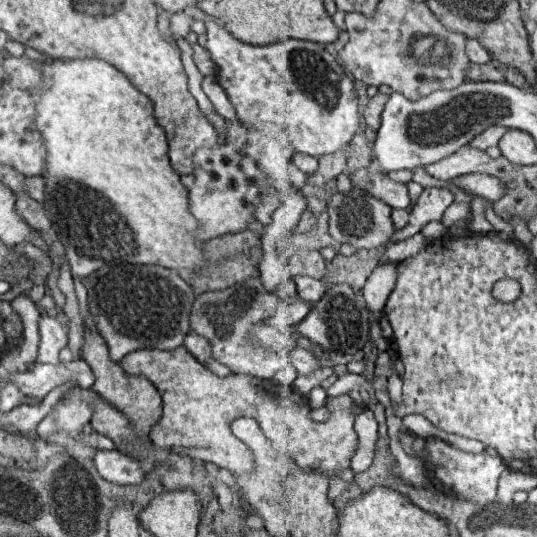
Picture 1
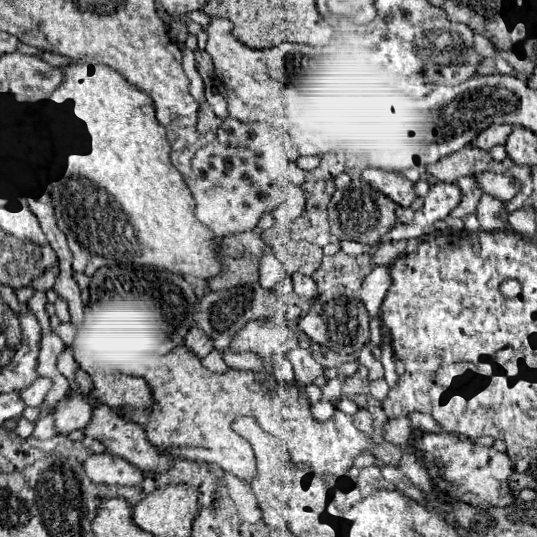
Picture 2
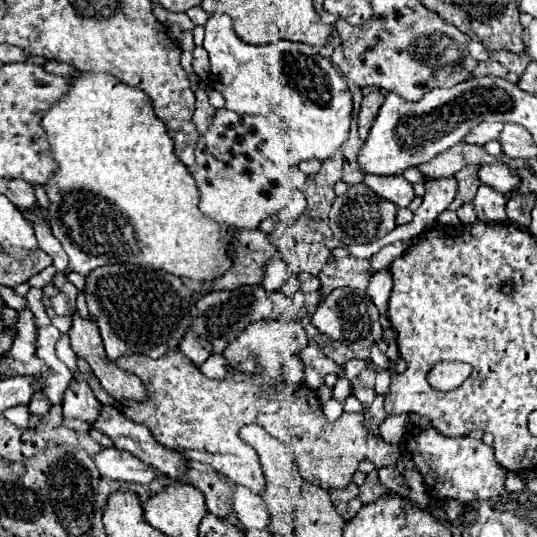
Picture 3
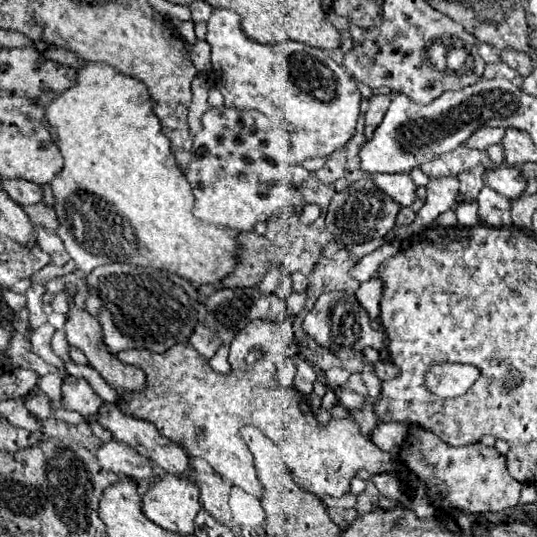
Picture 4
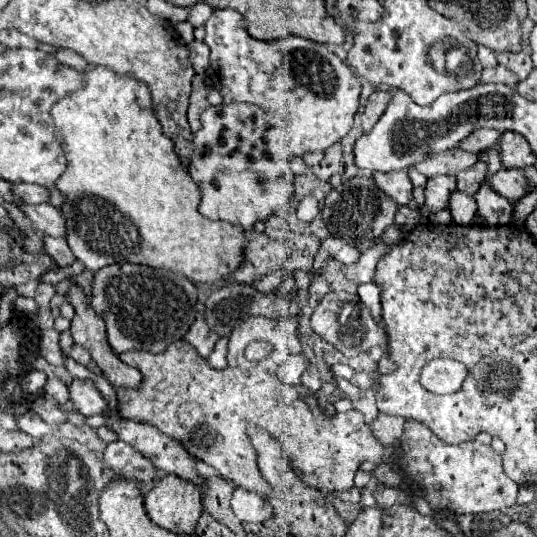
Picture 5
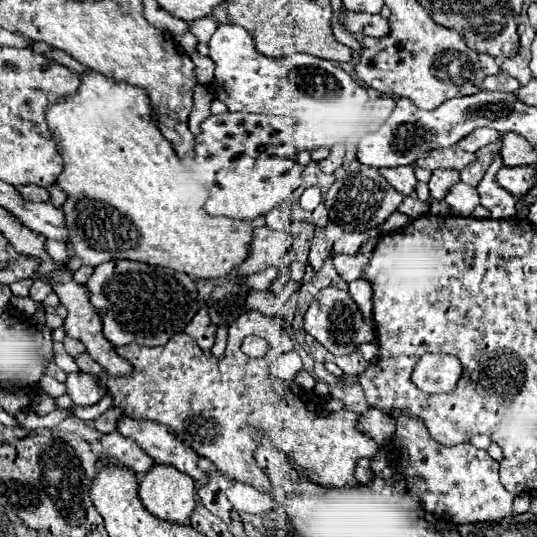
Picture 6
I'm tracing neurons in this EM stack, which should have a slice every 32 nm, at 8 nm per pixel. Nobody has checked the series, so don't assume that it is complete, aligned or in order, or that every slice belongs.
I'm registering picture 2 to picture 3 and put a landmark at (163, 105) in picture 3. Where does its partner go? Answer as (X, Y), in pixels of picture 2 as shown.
(164, 106)

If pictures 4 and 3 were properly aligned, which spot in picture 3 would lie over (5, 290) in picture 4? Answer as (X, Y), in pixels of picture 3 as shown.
(7, 292)

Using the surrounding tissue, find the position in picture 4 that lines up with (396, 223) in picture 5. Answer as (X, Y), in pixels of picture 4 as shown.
(399, 224)

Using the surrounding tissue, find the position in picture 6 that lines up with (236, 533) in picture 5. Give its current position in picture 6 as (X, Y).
(231, 525)

